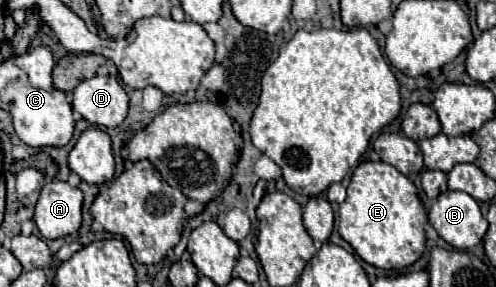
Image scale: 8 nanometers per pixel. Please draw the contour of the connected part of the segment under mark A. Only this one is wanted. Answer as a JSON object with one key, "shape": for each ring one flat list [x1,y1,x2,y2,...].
{"shape":[[62,180,44,184,36,202,34,220,44,238,76,234,82,224,82,190]]}

